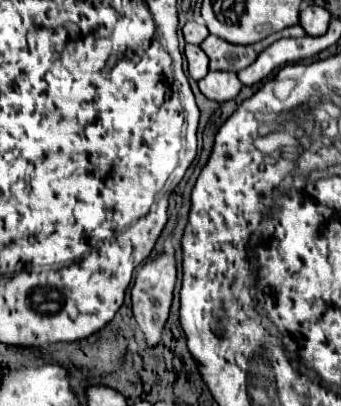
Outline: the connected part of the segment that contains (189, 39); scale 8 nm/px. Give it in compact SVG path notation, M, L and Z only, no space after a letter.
M188 21L182 27L182 33L184 33L186 43L192 43L192 45L200 45L210 35L208 29L206 29L206 25L204 23L198 23L198 21Z

